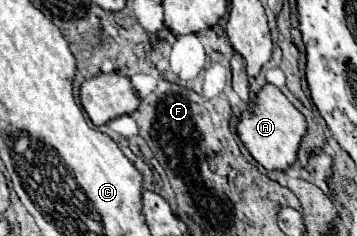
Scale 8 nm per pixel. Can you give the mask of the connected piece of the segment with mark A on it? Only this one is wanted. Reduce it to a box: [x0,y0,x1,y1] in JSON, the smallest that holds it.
[238,85,308,169]

